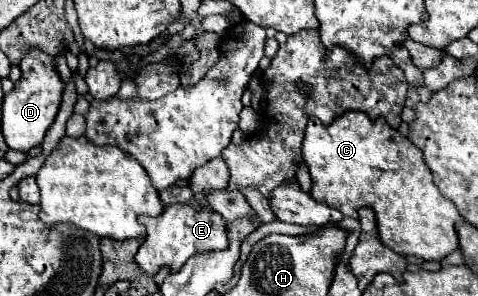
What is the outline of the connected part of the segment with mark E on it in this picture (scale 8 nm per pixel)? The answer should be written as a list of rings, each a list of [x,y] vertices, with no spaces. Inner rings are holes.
[[[175,203],[175,205],[167,205],[159,217],[139,215],[139,221],[145,225],[147,235],[145,235],[145,241],[135,255],[135,261],[149,275],[155,275],[165,265],[171,267],[173,273],[177,273],[185,265],[185,261],[189,257],[193,257],[195,253],[227,249],[227,245],[229,245],[225,221],[213,209]]]

